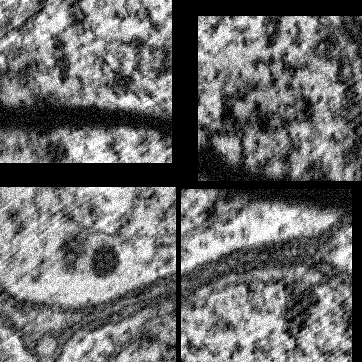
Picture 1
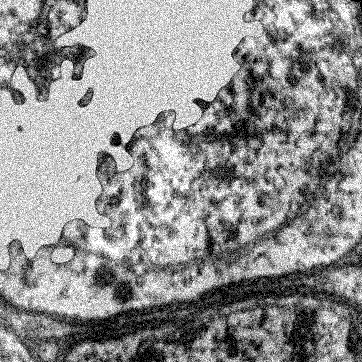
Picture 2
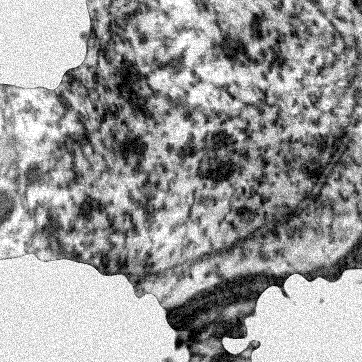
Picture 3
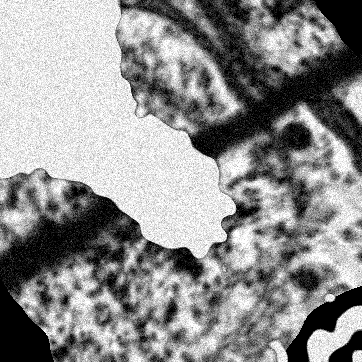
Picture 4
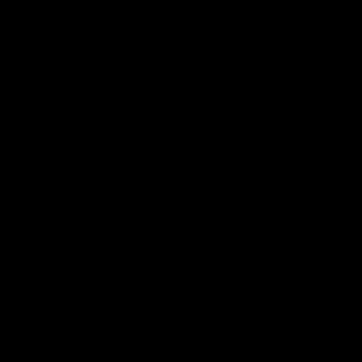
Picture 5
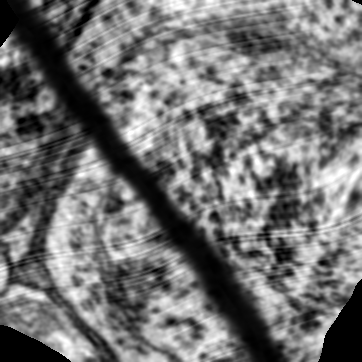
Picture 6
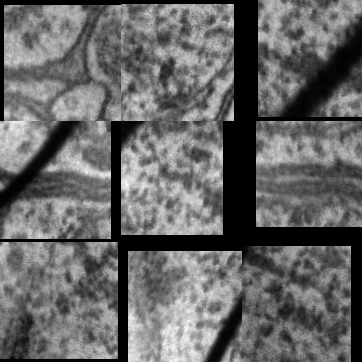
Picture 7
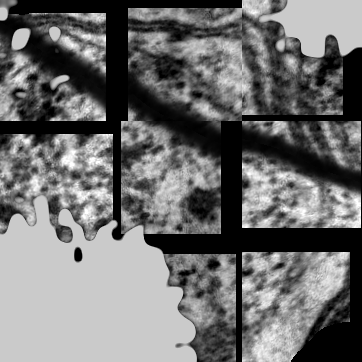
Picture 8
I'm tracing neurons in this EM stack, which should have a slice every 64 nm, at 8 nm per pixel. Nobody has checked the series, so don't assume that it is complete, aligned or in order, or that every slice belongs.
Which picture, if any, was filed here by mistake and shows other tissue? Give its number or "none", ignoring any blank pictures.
none

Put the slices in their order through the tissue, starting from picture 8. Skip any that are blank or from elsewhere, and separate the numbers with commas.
8, 7, 6, 4, 3, 2, 1

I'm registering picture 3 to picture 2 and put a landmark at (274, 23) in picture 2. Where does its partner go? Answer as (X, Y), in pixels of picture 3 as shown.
(276, 37)

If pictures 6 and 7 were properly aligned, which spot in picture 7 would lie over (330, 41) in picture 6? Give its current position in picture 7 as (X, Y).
(2, 314)

